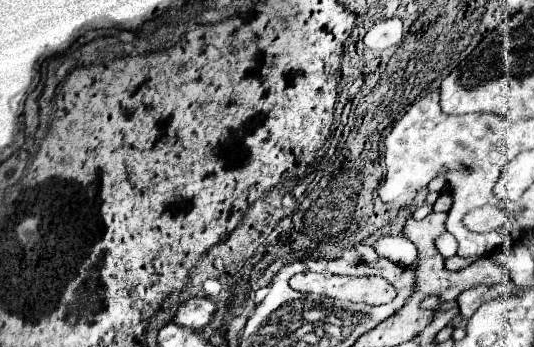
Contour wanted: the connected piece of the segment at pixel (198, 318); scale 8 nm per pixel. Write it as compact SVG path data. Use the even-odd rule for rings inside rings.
M191 297L183 303L179 303L173 323L179 327L191 327L191 329L201 329L211 321L211 315L215 311L215 303L211 303L205 297Z

